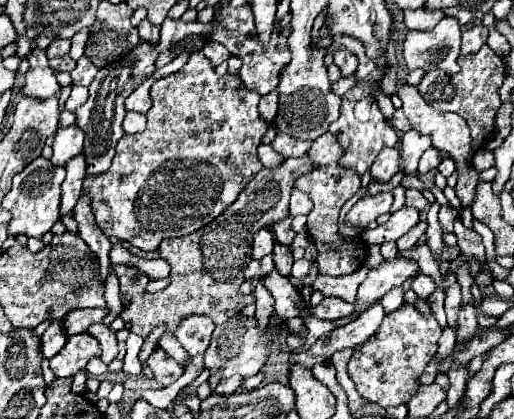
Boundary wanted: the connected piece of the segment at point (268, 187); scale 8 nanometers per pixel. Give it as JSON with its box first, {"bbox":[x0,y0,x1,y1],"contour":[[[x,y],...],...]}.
{"bbox":[113,157,311,339],"contour":[[[307,157],[285,159],[275,169],[265,167],[255,173],[255,177],[239,193],[233,205],[227,207],[209,225],[191,235],[161,241],[157,251],[159,257],[171,265],[171,273],[169,285],[159,293],[145,291],[149,279],[147,275],[141,275],[137,267],[113,265],[121,281],[121,295],[127,299],[119,317],[131,325],[129,331],[147,339],[155,327],[165,325],[165,333],[173,335],[189,315],[207,315],[215,325],[221,325],[229,317],[237,315],[245,305],[253,303],[253,295],[243,295],[239,291],[241,283],[245,281],[245,269],[253,259],[253,235],[259,229],[283,221],[289,215],[289,191],[293,187],[293,181],[309,169],[311,161]]]}

